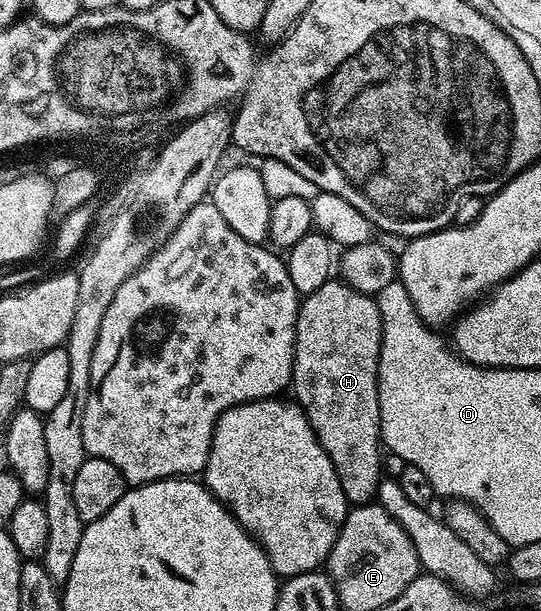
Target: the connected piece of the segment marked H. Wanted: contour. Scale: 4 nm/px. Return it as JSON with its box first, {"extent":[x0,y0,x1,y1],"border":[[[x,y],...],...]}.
{"extent":[290,277,383,505],"border":[[[331,277],[327,283],[321,285],[319,289],[302,296],[297,313],[297,329],[295,330],[295,356],[293,357],[293,373],[291,374],[290,390],[295,391],[294,402],[305,413],[317,441],[321,441],[321,449],[333,461],[333,469],[337,469],[337,481],[341,481],[341,489],[345,493],[348,504],[367,505],[376,498],[378,485],[383,471],[383,459],[379,456],[381,452],[381,405],[379,404],[379,394],[377,393],[377,365],[379,364],[379,354],[381,353],[381,313],[377,309],[374,298],[363,292],[353,289],[339,277]]]}

